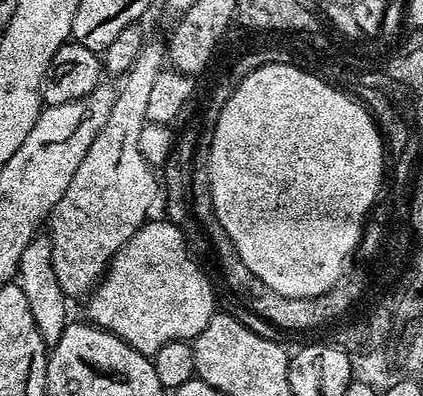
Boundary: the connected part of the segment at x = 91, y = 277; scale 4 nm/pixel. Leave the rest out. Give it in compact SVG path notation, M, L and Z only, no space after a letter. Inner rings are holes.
M143 42L132 68L121 75L122 83L116 86L114 103L100 136L84 152L72 184L68 184L48 219L52 268L56 268L56 280L60 280L67 299L89 295L109 271L118 249L151 217L150 205L160 186L155 171L140 156L140 132L148 124L146 113L154 81L167 62L168 50L163 43Z

